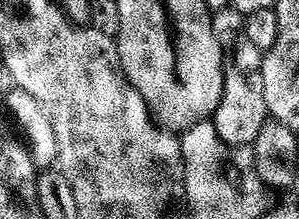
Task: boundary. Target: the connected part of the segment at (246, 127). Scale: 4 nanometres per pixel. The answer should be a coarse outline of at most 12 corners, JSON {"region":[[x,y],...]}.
{"region":[[219,25],[223,90],[213,114],[228,147],[254,146],[269,120],[261,51]]}

